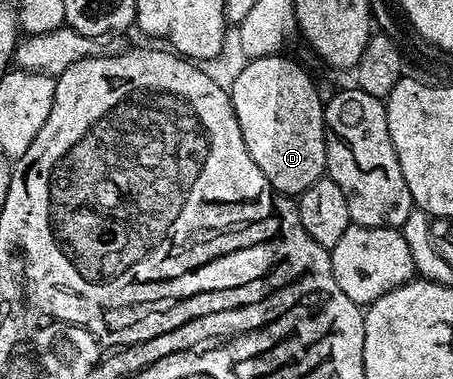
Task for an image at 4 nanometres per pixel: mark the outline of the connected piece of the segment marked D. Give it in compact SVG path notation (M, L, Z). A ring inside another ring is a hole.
M277 53L243 62L238 76L228 83L228 90L236 121L240 125L240 137L244 137L244 145L252 161L256 161L260 173L268 177L271 187L279 195L297 197L326 175L326 122L322 116L324 100L319 95L319 88L310 80L309 73L300 64L281 57Z

